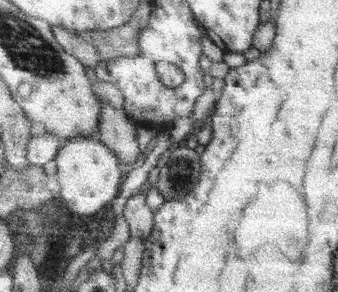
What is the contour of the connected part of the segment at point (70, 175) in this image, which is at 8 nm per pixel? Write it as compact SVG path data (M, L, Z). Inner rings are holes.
M99 136L75 137L69 139L60 149L58 158L58 176L62 187L61 199L81 220L90 216L110 214L117 206L117 200L124 184L122 160L109 148Z

